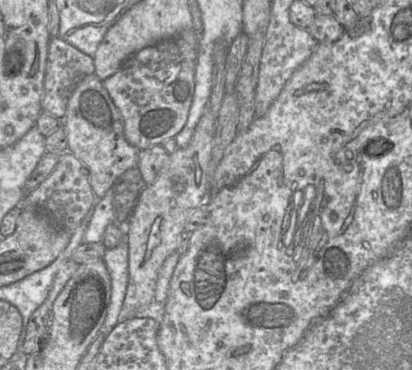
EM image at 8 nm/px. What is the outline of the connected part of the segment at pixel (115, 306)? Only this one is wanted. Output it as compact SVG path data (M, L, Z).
M126 239L111 249L107 249L102 257L111 278L111 298L101 334L107 336L119 322L119 313L122 309L126 295L129 271L128 271L129 247Z

